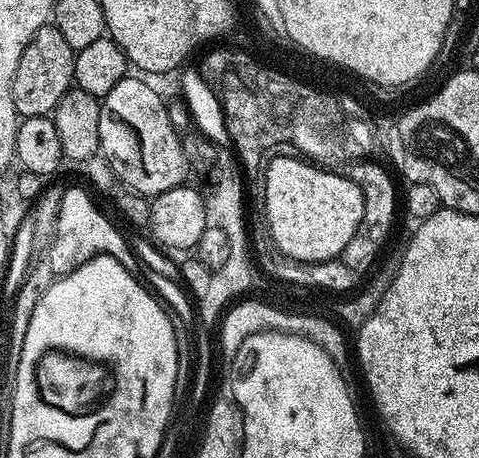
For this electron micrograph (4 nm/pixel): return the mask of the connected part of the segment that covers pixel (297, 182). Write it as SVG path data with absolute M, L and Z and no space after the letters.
M291 154L276 155L268 163L261 187L264 190L264 202L267 204L265 221L271 227L271 237L275 239L275 245L294 260L322 262L339 258L358 222L362 220L362 192L358 186L349 178L339 177L335 173L327 172L322 166L316 166Z

